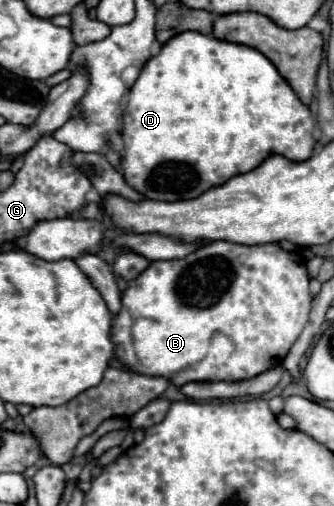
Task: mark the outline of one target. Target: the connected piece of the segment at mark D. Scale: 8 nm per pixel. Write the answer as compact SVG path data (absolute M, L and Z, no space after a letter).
M185 31L169 39L161 53L145 63L139 79L131 87L121 131L125 143L123 177L147 199L195 199L235 175L253 171L269 155L285 153L291 161L309 159L315 147L313 129L315 119L309 105L295 95L263 53L247 45Z

